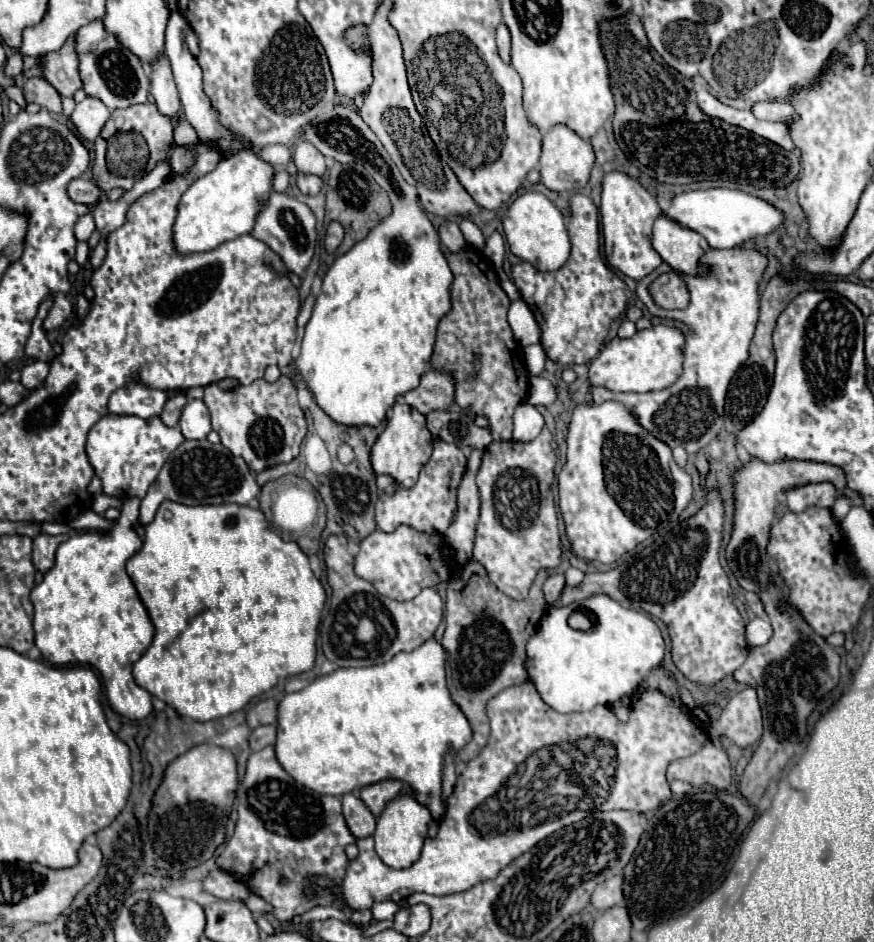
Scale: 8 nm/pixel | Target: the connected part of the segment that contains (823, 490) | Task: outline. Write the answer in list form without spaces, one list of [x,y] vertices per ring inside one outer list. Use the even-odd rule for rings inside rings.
[[[828,482],[808,484],[808,486],[788,490],[786,500],[788,500],[788,508],[792,512],[804,512],[806,508],[812,508],[812,506],[830,510],[836,500],[836,488]]]

